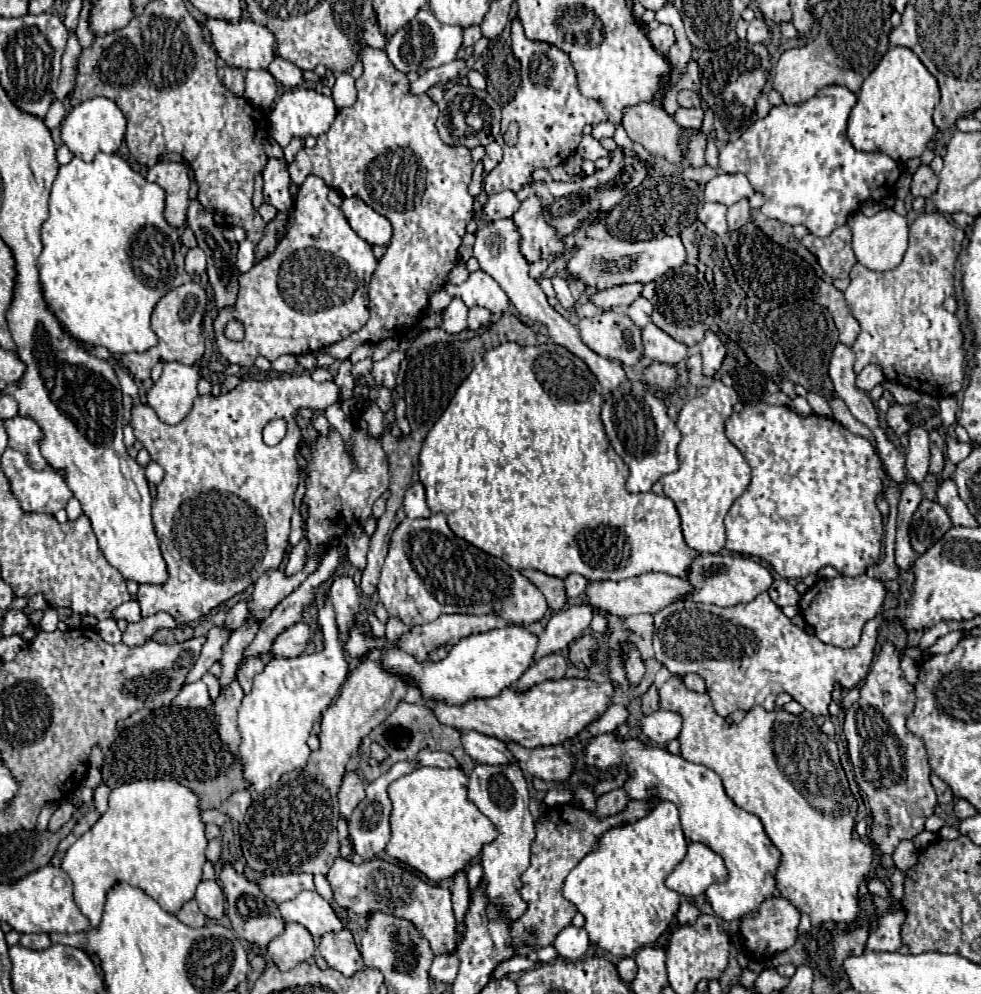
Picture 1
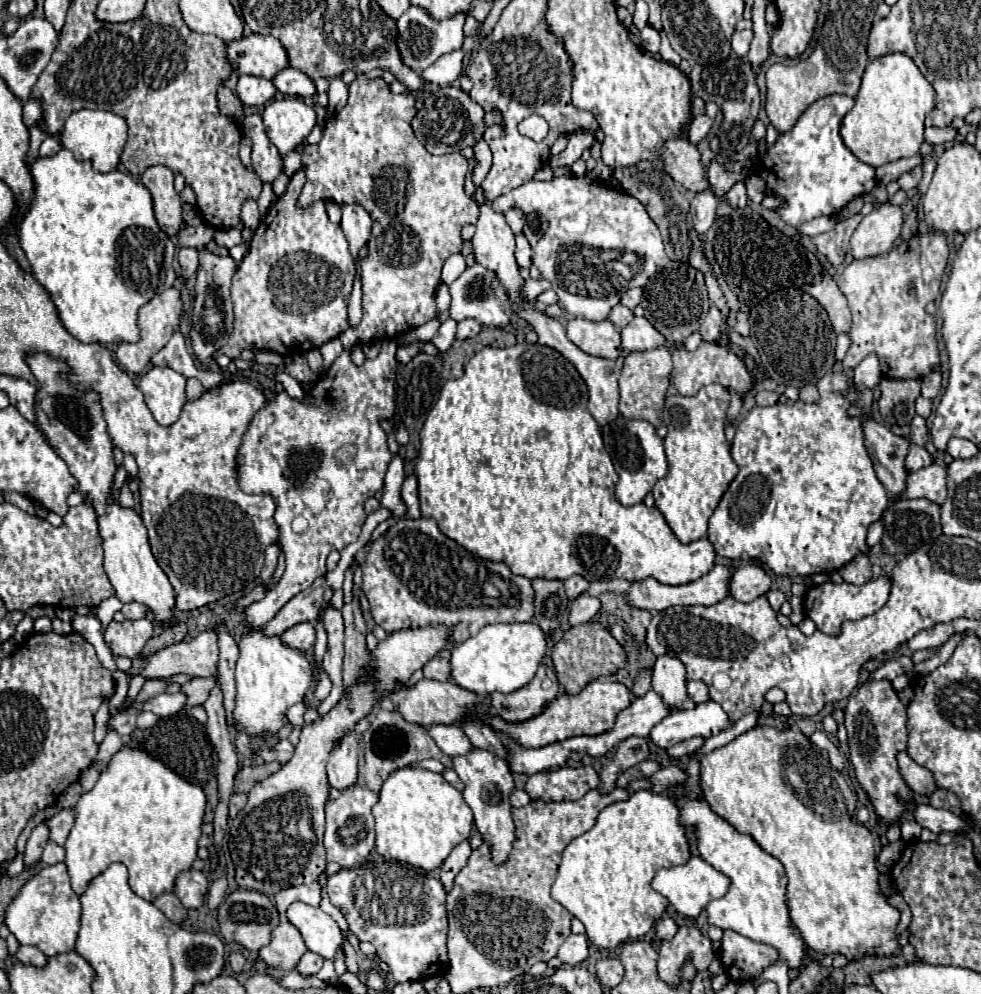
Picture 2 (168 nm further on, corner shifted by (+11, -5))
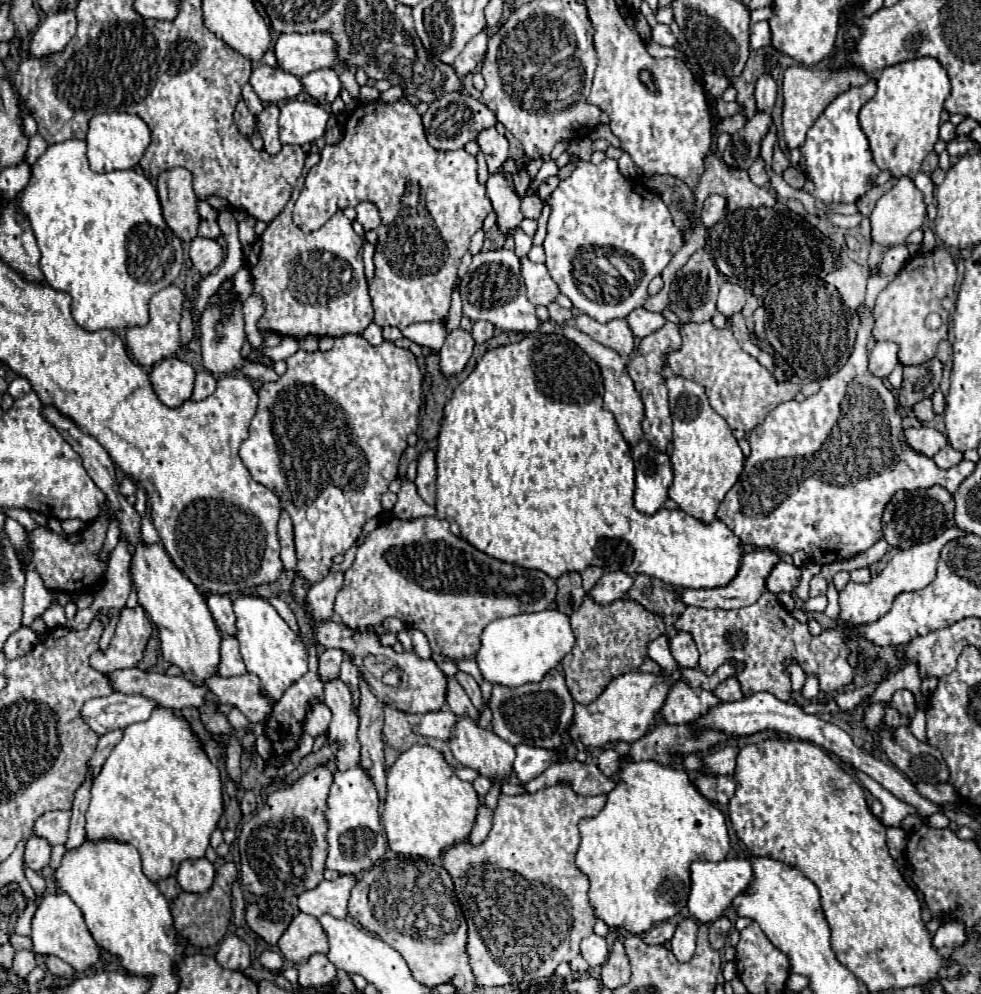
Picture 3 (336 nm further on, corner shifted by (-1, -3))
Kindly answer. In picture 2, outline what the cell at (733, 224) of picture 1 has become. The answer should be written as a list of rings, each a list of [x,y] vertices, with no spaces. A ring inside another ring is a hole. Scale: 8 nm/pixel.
[[[735,181],[733,187],[727,191],[727,201],[733,207],[745,207],[747,205],[747,189],[745,189],[745,181]]]

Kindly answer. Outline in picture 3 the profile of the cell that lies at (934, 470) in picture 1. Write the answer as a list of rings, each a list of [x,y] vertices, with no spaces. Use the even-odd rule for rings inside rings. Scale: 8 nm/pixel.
[[[923,399],[921,403],[917,403],[915,407],[915,415],[921,423],[929,423],[935,419],[935,413],[931,411],[931,399]]]

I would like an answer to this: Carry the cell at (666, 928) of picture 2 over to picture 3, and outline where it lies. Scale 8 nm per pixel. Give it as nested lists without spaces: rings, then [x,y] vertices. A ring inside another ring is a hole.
[[[663,921],[659,925],[655,925],[653,929],[649,929],[647,933],[643,933],[643,941],[649,945],[657,945],[657,943],[667,943],[671,941],[673,933],[675,933],[677,925],[671,921]]]

